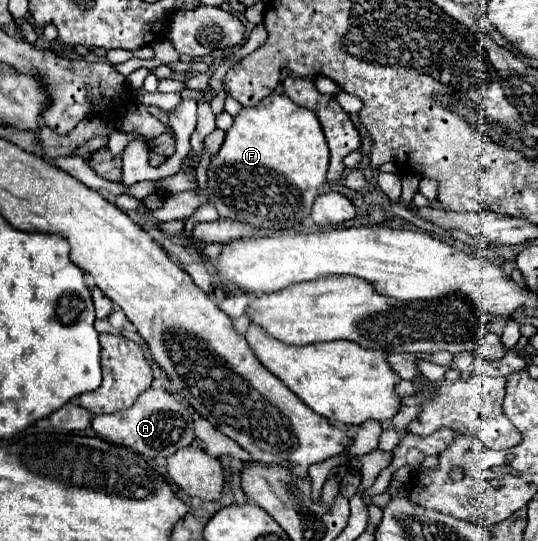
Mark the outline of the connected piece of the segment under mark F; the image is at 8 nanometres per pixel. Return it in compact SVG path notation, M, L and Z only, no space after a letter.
M270 94L260 104L242 108L242 112L234 118L234 124L226 132L222 148L208 166L208 188L198 188L184 194L170 194L164 200L164 206L152 212L152 216L158 222L184 220L190 218L200 206L210 202L224 220L244 220L244 224L252 224L254 228L268 228L268 232L288 232L310 216L312 202L326 182L328 158L328 144L316 114L294 104L286 94Z

